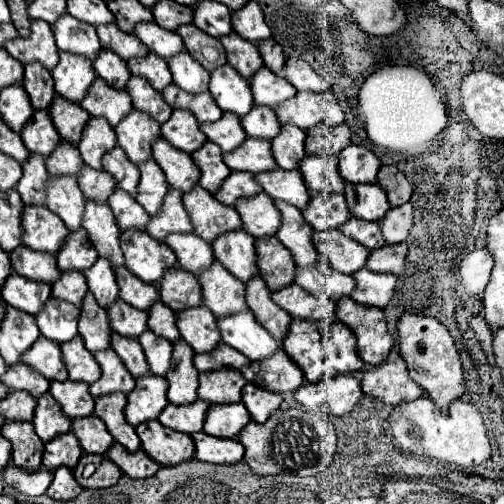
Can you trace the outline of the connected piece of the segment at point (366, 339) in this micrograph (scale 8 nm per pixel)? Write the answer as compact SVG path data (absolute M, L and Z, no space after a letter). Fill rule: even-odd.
M343 296L343 300L337 302L337 318L355 332L363 362L379 364L387 358L393 338L387 332L387 324L379 308L363 308L363 304L355 304L349 296Z

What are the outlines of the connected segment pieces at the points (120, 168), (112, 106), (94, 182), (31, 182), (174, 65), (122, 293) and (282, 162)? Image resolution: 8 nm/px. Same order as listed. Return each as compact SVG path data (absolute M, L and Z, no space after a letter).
M119 146L111 148L111 152L105 152L103 168L117 180L119 188L129 192L131 196L137 196L139 168L127 160L127 156L121 152Z
M95 78L95 84L91 84L87 96L81 100L81 106L91 116L103 116L109 120L111 126L117 126L117 122L131 112L131 96L127 92L119 92L117 88L107 86L103 78Z
M83 166L83 172L77 176L77 184L85 198L97 202L107 202L115 190L115 180L105 170L93 170L91 166Z
M29 156L27 162L21 164L21 168L23 168L23 176L15 188L21 194L23 204L43 206L45 204L43 184L49 178L47 168L45 168L45 158L43 156Z
M185 50L179 56L173 56L169 62L169 70L173 74L173 82L185 92L197 94L205 92L209 84L209 72Z
M125 266L115 268L115 276L117 276L117 284L119 284L119 298L123 298L127 304L131 304L139 310L149 310L151 304L155 304L159 300L157 288L153 284L139 280Z
M291 124L281 126L279 136L275 136L271 144L273 158L283 170L295 170L305 156L305 132Z

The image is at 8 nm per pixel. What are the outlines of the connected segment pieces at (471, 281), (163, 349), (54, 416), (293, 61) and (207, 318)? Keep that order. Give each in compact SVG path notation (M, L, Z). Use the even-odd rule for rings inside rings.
M477 248L475 252L469 252L467 258L459 264L459 280L471 288L471 296L481 296L491 274L491 254L485 248Z
M151 330L143 332L143 336L139 336L137 340L143 346L151 372L157 376L165 376L167 370L171 368L171 352L173 352L171 342L155 336Z
M45 392L39 400L37 400L37 408L35 408L35 432L43 442L53 440L59 434L65 434L71 430L71 420L65 416L65 412L61 410L59 402L55 402L55 398Z
M287 58L283 66L283 76L297 88L297 90L311 90L311 92L325 92L327 82L319 76L305 60L301 58Z
M203 304L199 308L177 312L177 328L181 332L181 338L195 352L211 352L221 340L215 316L211 316L211 310Z

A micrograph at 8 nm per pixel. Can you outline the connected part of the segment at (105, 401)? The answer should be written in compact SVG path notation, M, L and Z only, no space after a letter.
M123 392L99 396L95 398L95 414L105 422L107 430L119 444L123 444L129 452L135 452L141 446L141 440L135 434L135 426L127 424L125 420L125 414L123 414L125 404L127 400Z

